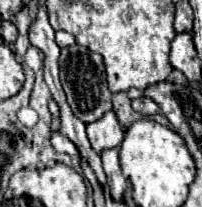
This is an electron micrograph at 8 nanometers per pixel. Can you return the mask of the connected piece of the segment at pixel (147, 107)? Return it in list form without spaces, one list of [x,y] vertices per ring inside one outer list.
[[[145,96],[131,100],[131,104],[133,104],[133,110],[141,112],[143,116],[151,116],[151,114],[157,114],[159,112],[159,106],[151,98],[145,98]]]

